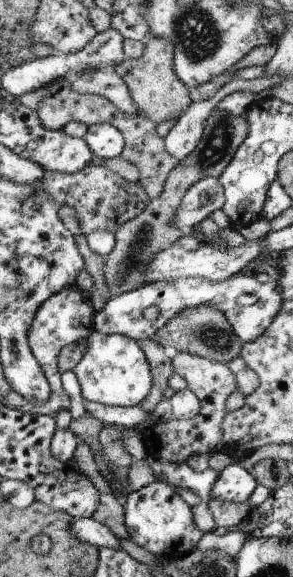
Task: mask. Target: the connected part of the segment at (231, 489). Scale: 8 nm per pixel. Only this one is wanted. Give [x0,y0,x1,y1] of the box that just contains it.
[211,463,257,503]

